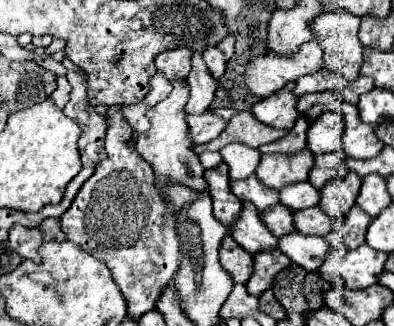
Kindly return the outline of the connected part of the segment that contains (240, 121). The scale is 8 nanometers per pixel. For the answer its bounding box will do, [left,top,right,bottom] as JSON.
[194,111,288,155]

